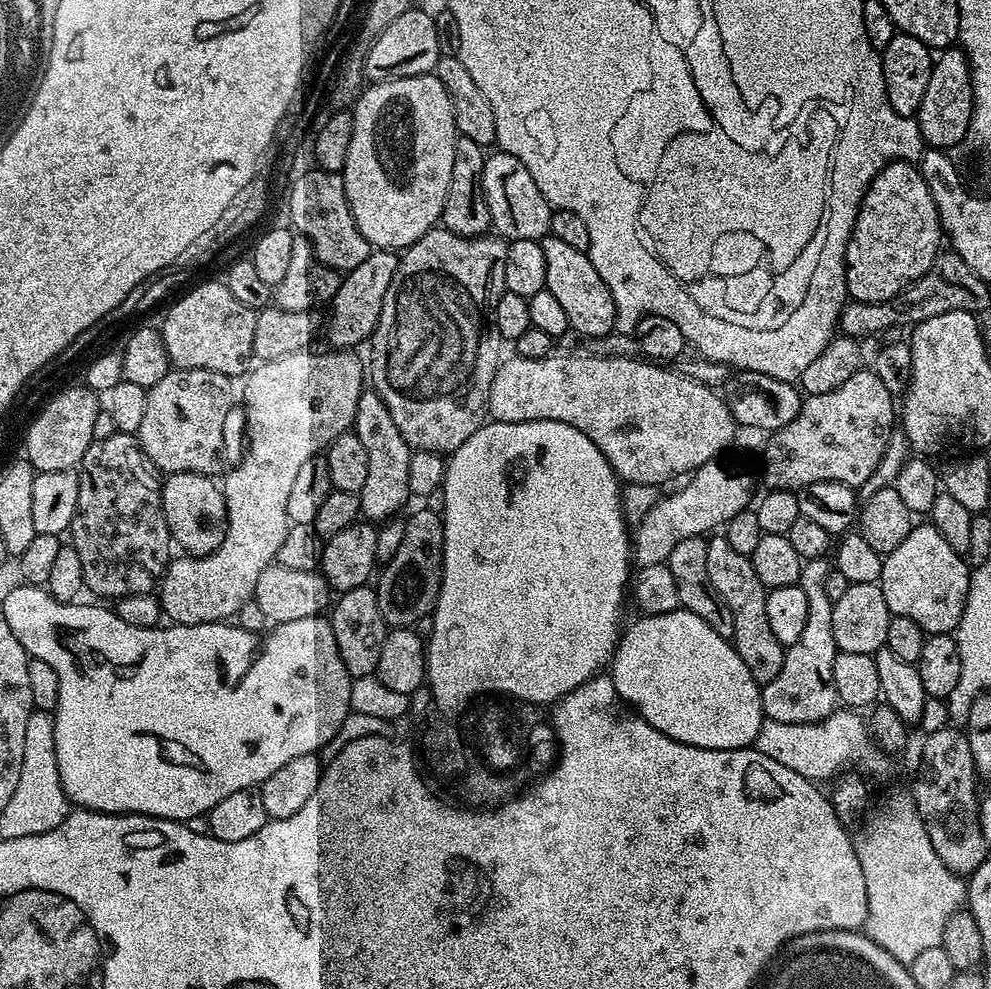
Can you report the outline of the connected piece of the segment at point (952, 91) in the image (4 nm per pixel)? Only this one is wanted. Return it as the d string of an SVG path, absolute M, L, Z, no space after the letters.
M953 46L945 48L933 59L932 62L932 77L929 84L926 86L926 95L922 97L922 106L918 106L914 119L918 122L918 126L922 130L922 138L925 145L929 148L943 148L945 150L952 150L955 144L960 144L969 135L972 126L972 111L974 110L974 94L972 93L972 67L968 64L968 57L964 55L959 47Z

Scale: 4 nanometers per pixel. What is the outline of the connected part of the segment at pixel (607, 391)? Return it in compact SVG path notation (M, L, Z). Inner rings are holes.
M553 354L539 360L509 356L497 368L494 382L490 382L487 415L502 424L531 420L566 422L566 426L582 430L602 450L617 477L629 484L663 486L675 476L687 477L717 459L738 431L732 411L717 389L702 386L702 382L686 378L679 370L671 372L671 367L644 358L574 358L570 354Z

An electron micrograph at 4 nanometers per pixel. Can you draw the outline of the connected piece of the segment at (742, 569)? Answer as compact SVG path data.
M724 534L713 535L708 540L706 570L710 574L710 582L714 582L714 590L718 590L722 602L726 602L730 618L734 618L734 634L730 639L738 658L746 662L746 670L750 670L757 684L769 684L778 674L778 670L782 670L785 650L785 645L780 644L770 631L770 618L766 615L769 589L765 588L758 574L754 574L751 559L734 550Z

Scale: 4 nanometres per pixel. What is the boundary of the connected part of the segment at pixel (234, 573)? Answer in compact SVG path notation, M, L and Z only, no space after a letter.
M305 350L303 352L295 352L294 354L282 354L278 358L267 362L257 363L243 377L244 380L244 420L248 423L248 449L244 452L244 461L229 474L225 480L222 480L224 489L224 502L226 504L226 523L224 524L224 537L218 546L218 550L214 550L205 556L190 556L180 554L180 557L173 559L169 563L168 569L165 570L163 576L160 577L158 585L158 599L160 602L160 611L172 624L215 624L217 622L227 621L229 618L235 617L239 608L246 603L247 600L253 599L255 594L255 582L262 574L262 570L266 570L274 564L276 555L278 554L278 546L282 546L282 538L286 538L290 521L286 514L286 498L290 495L290 485L294 482L294 474L298 474L298 469L304 465L308 459L321 455L332 443L334 438L341 436L343 432L352 428L352 423L356 417L358 408L358 398L360 393L366 386L366 368L360 365L360 360L352 350L327 350L328 352L316 352L317 350Z

